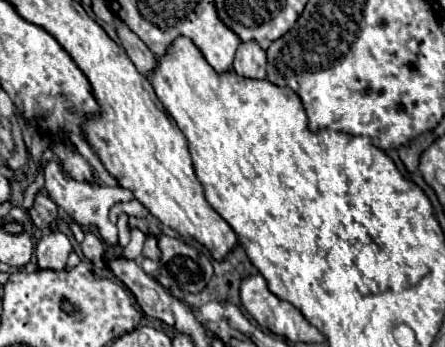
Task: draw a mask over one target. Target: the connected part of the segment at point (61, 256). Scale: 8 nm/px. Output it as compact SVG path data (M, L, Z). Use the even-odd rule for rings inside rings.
M60 231L43 236L35 245L35 257L39 269L63 271L67 267L69 254L73 247L68 237Z

